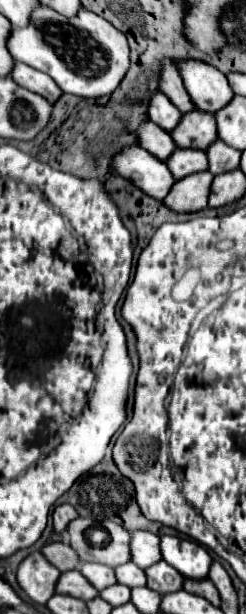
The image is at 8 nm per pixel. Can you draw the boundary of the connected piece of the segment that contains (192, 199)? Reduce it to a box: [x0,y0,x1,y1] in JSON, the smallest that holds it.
[164,170,212,212]

